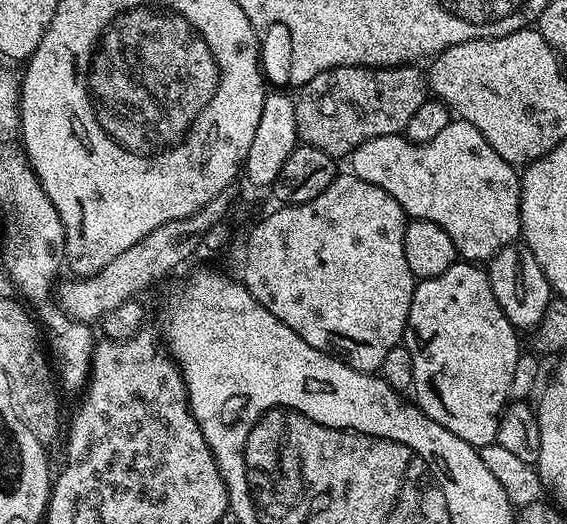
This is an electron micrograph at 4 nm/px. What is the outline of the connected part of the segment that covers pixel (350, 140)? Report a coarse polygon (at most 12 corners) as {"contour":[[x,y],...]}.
{"contour":[[352,64],[295,96],[300,143],[342,158],[404,133],[420,67]]}

